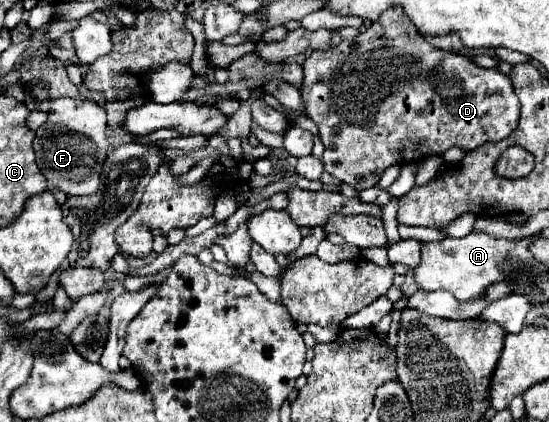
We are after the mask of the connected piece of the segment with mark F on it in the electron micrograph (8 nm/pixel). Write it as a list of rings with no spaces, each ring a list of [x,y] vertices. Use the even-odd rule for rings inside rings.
[[[54,99],[48,119],[34,137],[36,163],[42,175],[64,195],[92,195],[100,185],[100,171],[106,159],[106,111],[92,99]]]

